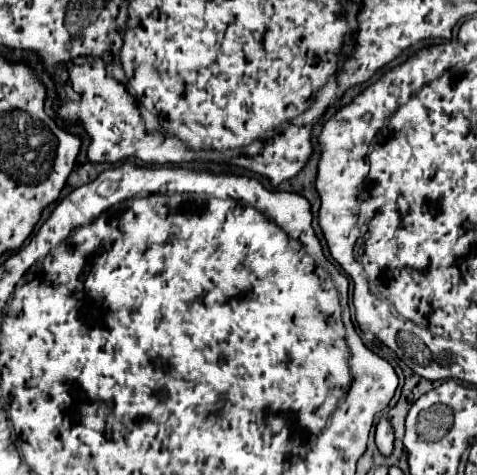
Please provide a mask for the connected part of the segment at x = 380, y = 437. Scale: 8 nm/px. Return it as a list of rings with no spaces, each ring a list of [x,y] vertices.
[[[381,417],[379,423],[377,423],[377,429],[375,429],[375,443],[377,443],[379,451],[383,455],[389,455],[393,451],[393,441],[395,441],[393,427],[391,427],[387,417]]]

